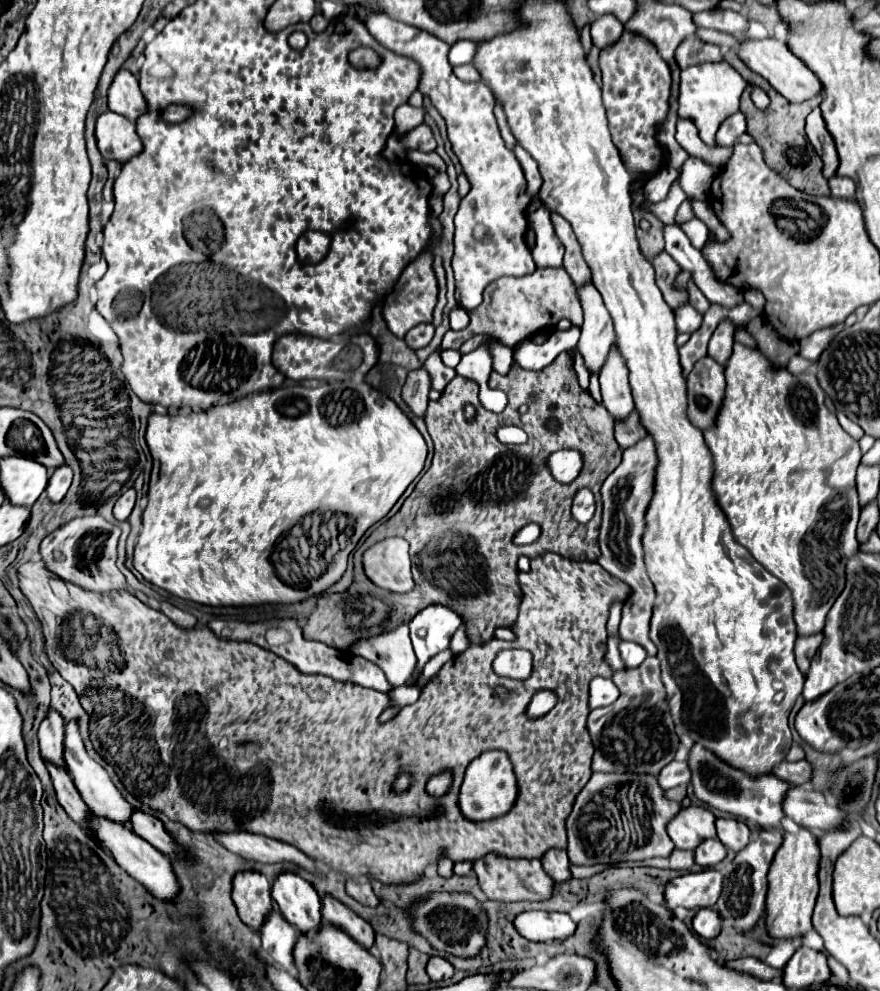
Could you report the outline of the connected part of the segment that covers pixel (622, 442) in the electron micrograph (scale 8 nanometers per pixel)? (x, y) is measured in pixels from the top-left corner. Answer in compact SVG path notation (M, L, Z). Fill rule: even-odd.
M633 410L629 416L615 422L615 440L621 448L629 448L629 444L635 444L645 436L645 428L641 424L641 416L637 410Z

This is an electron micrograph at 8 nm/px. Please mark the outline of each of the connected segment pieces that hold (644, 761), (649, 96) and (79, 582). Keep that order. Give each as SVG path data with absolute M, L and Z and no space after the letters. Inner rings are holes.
M645 658L645 662L637 668L617 670L613 674L613 682L617 684L621 696L615 700L615 704L591 710L587 718L587 730L595 746L593 770L659 774L661 768L675 758L679 748L679 736L667 704L659 660Z
M623 30L621 38L605 48L601 48L599 54L599 66L603 72L603 104L607 108L609 116L609 130L613 136L613 142L617 144L621 158L625 160L625 166L631 170L633 180L649 180L653 178L663 166L665 166L665 150L657 142L657 128L665 122L669 114L669 96L671 96L671 70L667 62L661 58L657 48L643 38L641 34L635 34L631 30Z
M81 516L75 518L61 528L53 530L39 548L39 556L53 574L63 578L65 582L71 582L75 586L81 586L89 592L99 594L111 594L119 590L129 590L129 584L125 576L115 566L117 560L117 540L119 540L119 526L109 524L103 516Z

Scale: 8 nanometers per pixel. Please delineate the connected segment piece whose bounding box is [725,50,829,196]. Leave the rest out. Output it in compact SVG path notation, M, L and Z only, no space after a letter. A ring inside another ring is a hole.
M729 50L725 54L725 60L747 80L747 88L745 88L745 92L741 96L741 112L747 118L747 134L751 134L753 140L755 140L755 144L763 150L767 166L773 168L773 170L777 170L791 186L795 186L797 190L803 190L805 194L811 194L811 196L829 196L827 180L821 174L821 168L823 168L821 158L815 154L815 150L811 148L811 144L807 142L807 136L805 136L805 118L807 118L807 114L813 108L817 108L821 104L823 98L817 96L817 98L807 100L803 104L791 104L775 88L771 88L771 84L763 76L751 72L747 68L747 64L733 50ZM753 86L759 86L761 90L767 92L767 96L771 98L769 108L759 110L753 104L753 100L751 100Z

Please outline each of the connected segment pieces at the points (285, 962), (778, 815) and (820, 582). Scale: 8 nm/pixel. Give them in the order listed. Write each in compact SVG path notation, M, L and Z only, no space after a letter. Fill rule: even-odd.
M277 906L267 918L269 920L265 920L265 924L259 930L259 936L263 942L261 944L263 954L269 956L273 962L281 964L283 968L295 968L293 948L299 938L299 932L291 924L287 924L287 920L283 920Z
M695 744L689 752L689 768L693 772L691 776L691 784L695 790L695 796L699 800L703 800L707 806L735 814L739 818L751 820L755 824L759 824L761 828L769 828L781 826L781 820L785 818L785 810L783 810L783 800L787 796L787 792L791 790L791 784L787 784L785 780L779 780L777 776L761 776L761 778L749 778L747 774L735 770L735 768L727 768L727 764L723 764L719 758L711 756L711 752L707 752L701 744Z
M735 342L725 366L725 378L727 390L719 420L715 428L705 432L705 442L713 456L711 490L727 516L733 538L789 588L797 636L813 636L823 630L825 616L845 584L845 560L859 546L855 528L861 506L855 470L863 454L857 440L827 410L825 392L813 372L793 376L787 368L777 370L759 350Z

